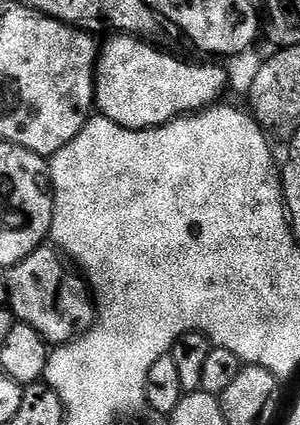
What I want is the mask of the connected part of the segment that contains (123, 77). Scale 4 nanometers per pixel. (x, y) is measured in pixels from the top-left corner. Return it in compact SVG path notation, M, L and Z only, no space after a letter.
M114 33L113 38L109 38L106 42L102 41L99 46L99 57L97 60L97 83L95 84L95 106L99 111L100 117L111 120L115 124L119 124L124 130L152 130L155 126L165 126L172 122L174 118L182 117L186 114L195 114L203 110L208 110L210 106L218 101L217 98L225 90L229 78L225 75L225 70L221 66L212 66L212 61L201 60L205 62L180 62L173 54L160 54L153 46L148 46L148 41L142 40L140 37L132 34Z

